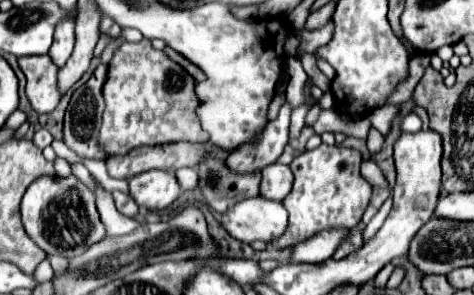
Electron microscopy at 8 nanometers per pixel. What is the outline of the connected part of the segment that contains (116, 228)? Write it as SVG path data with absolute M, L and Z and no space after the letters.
M110 192L98 194L98 196L96 196L96 206L98 206L98 212L100 212L100 216L102 216L102 222L104 222L104 226L106 226L106 236L130 234L130 232L134 232L134 230L140 226L136 220L120 214L120 212L116 210Z

